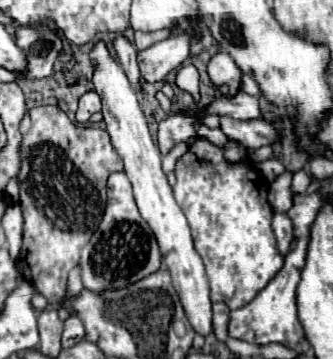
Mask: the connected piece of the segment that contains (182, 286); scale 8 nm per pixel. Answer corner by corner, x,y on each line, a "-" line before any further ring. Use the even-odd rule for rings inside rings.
104,40
94,42
94,46
90,50
90,62
94,64
92,84
102,100
106,132
110,134
110,142
124,162
124,172
132,182
138,210
158,240
162,258
172,274
174,288
180,296
180,302
184,306
190,326
194,328
196,334
208,336
212,332
212,302
210,302
208,278
204,274
204,264
202,264
200,254
194,250
194,242
190,236
190,226
186,222
186,216
180,210
180,206
176,204
176,200
172,196
172,188
166,180
166,174
162,172
162,154
160,154
158,146
154,146
154,140
148,132
148,124
146,124
142,106
138,102
138,96
130,88
130,82
128,82
122,66
118,66
118,60
112,56
112,52

